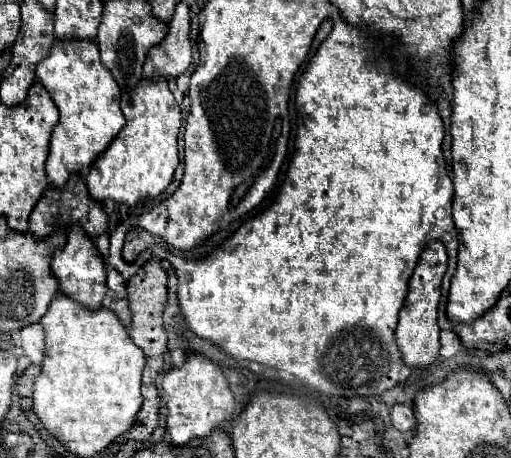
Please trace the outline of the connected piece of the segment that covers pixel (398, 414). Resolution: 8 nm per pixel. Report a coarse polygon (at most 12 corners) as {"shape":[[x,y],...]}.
{"shape":[[391,408],[391,422],[399,432],[413,432],[417,424],[413,408]]}

